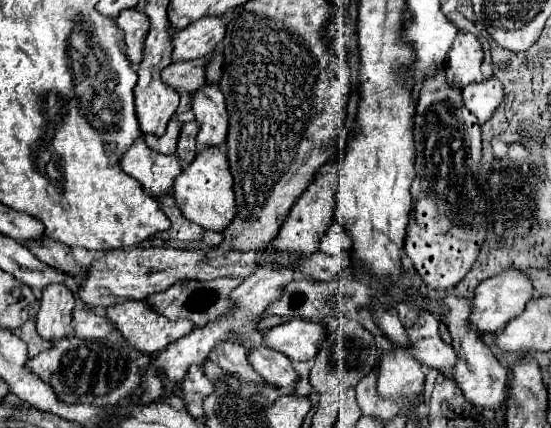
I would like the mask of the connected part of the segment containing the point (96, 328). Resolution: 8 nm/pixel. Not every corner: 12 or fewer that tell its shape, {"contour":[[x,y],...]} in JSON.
{"contour":[[74,307],[78,337],[104,339],[114,331],[106,317]]}

